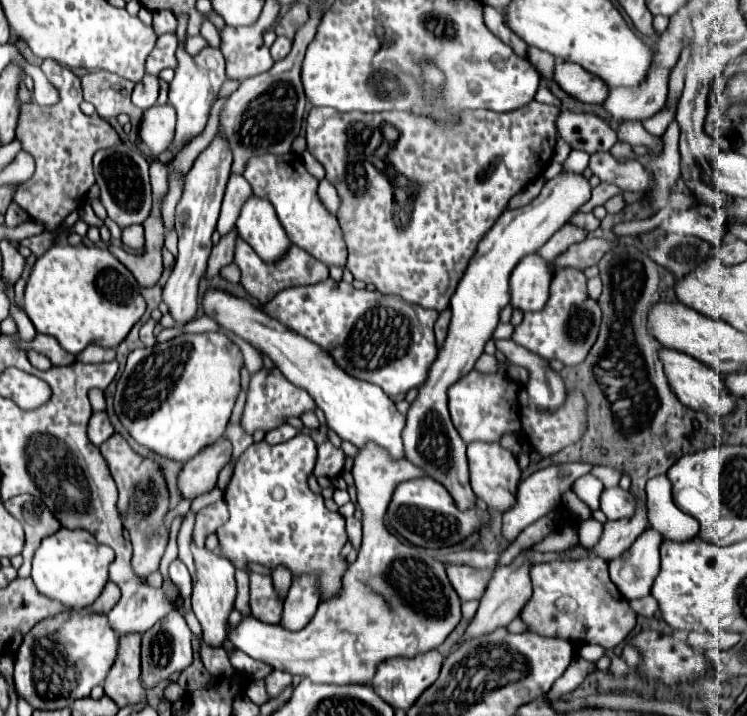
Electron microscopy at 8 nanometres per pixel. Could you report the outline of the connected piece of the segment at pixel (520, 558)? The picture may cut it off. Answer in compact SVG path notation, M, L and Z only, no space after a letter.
M520 552L508 566L498 566L492 574L492 580L488 582L488 588L480 600L480 608L470 624L470 628L466 630L464 638L474 638L474 636L482 636L486 632L492 632L500 626L508 626L514 618L520 616L522 608L526 606L526 602L532 596L532 580L530 580L530 568L532 562L528 560L526 552Z

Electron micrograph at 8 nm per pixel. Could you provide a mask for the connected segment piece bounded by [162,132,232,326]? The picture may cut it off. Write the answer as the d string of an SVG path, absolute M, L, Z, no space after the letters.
M218 132L212 144L196 158L192 170L186 174L184 180L182 198L176 206L176 218L174 218L174 228L178 232L178 258L162 292L162 300L168 304L168 312L174 318L176 326L184 326L196 318L198 284L210 256L210 248L212 248L210 236L216 230L216 222L220 216L220 204L230 178L230 164L232 164L232 156L228 152L228 144Z

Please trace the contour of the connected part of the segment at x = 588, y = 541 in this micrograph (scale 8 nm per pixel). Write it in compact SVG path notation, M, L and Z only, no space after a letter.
M590 518L590 520L580 524L580 544L582 546L586 546L586 548L594 546L600 534L602 534L602 524L598 520Z

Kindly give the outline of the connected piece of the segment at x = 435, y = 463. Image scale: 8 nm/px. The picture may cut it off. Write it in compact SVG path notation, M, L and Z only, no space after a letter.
M562 170L552 180L546 180L542 192L532 202L522 208L506 210L484 234L452 296L452 320L448 326L448 336L438 352L438 358L428 368L428 378L418 388L416 400L410 404L410 410L406 414L406 426L402 430L402 442L406 458L412 464L422 466L430 474L430 478L444 484L446 490L450 490L458 508L462 510L474 508L478 504L478 498L474 496L468 480L466 444L456 432L448 414L448 388L474 368L476 360L484 352L486 340L492 338L492 332L498 326L498 314L510 302L508 278L518 260L546 244L550 236L558 232L570 220L570 216L574 216L578 208L588 200L590 184L584 174Z

